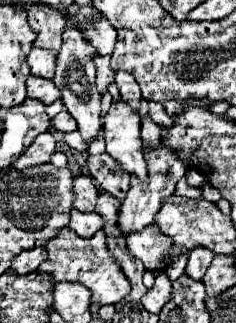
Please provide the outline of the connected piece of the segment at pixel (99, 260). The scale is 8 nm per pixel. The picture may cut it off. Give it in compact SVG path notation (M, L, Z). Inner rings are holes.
M64 227L54 239L48 241L46 251L48 251L48 261L44 261L38 267L38 271L50 273L56 283L58 281L76 281L76 283L86 285L92 291L94 303L100 303L100 305L112 303L114 305L130 293L130 283L128 283L126 275L122 273L122 267L118 265L116 257L108 251L104 231L98 231L90 239L82 239L82 237L74 235L74 231Z

